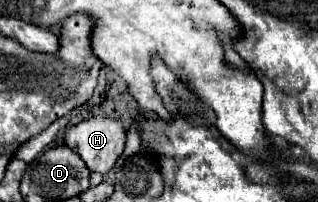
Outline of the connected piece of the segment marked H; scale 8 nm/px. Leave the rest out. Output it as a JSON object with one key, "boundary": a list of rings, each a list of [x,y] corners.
{"boundary":[[[90,118],[68,126],[64,130],[64,142],[82,156],[90,172],[108,174],[124,152],[126,134],[118,120]]]}

